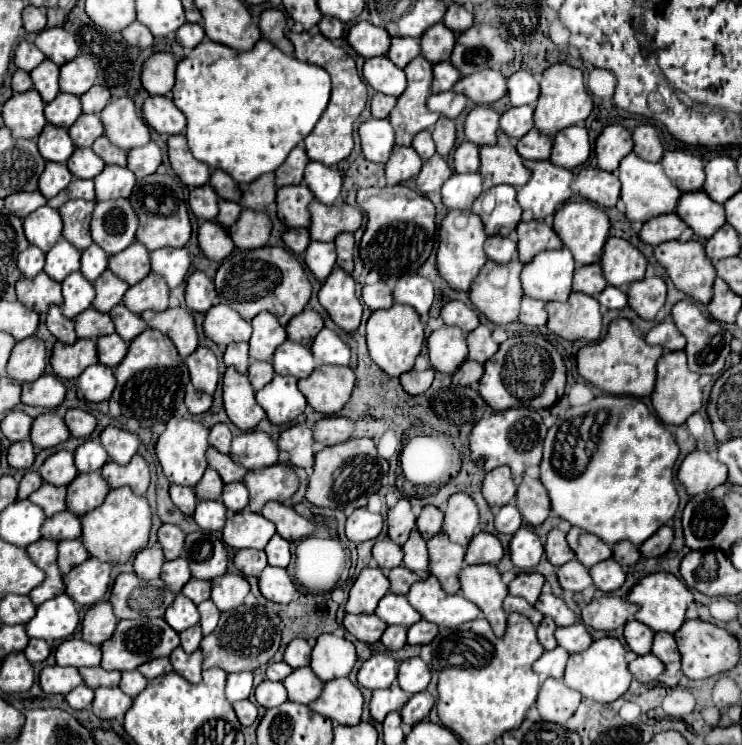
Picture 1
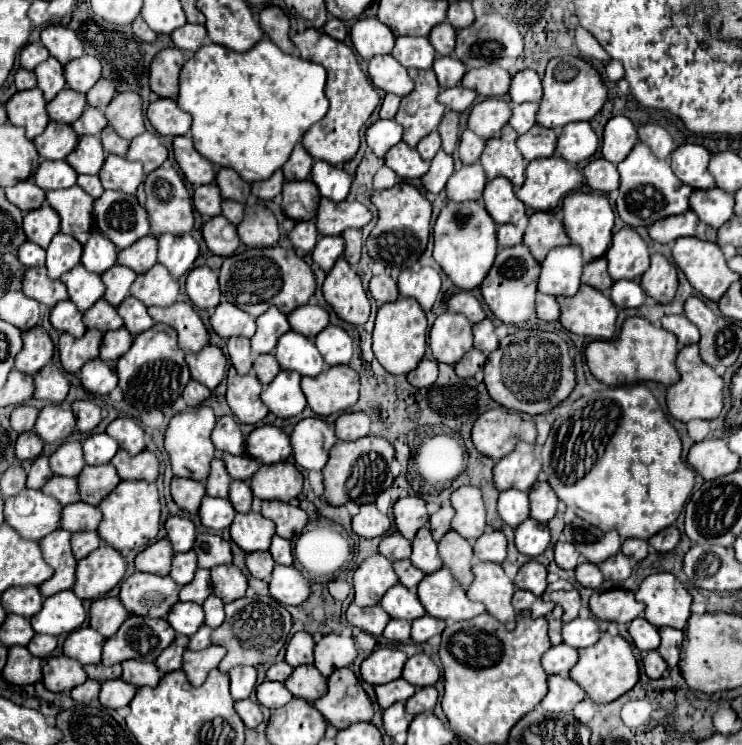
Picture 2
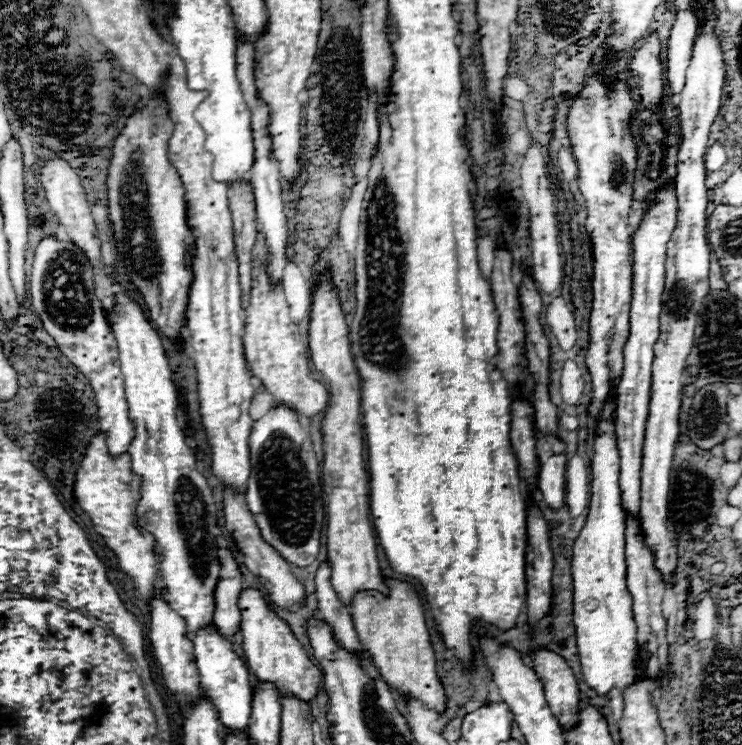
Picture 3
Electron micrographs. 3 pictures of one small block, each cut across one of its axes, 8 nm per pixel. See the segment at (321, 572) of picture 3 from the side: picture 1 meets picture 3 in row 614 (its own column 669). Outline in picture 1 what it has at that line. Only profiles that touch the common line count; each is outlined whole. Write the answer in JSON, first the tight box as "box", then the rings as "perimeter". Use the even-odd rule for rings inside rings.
{"box":[644,322,686,350],"perimeter":[[[662,322],[658,326],[654,326],[646,336],[644,340],[648,344],[658,344],[662,346],[664,350],[684,350],[686,346],[686,340],[684,336],[676,330],[674,322]]]}

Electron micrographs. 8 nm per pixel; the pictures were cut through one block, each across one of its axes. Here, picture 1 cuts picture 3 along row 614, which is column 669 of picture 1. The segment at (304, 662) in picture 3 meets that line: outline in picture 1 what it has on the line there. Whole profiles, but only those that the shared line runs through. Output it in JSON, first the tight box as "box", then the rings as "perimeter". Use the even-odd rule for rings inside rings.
{"box":[654,240,716,302],"perimeter":[[[698,240],[662,242],[654,248],[654,258],[668,272],[674,286],[696,302],[712,300],[712,284],[716,278],[714,264],[706,258]]]}

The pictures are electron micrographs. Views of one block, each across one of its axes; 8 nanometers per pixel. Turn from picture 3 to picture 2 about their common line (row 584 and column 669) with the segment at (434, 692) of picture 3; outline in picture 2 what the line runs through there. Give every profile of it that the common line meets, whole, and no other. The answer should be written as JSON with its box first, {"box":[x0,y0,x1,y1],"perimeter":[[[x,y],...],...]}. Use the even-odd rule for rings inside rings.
{"box":[666,344,724,422],"perimeter":[[[698,344],[684,346],[678,352],[678,356],[676,356],[676,368],[680,372],[680,380],[666,390],[668,412],[676,420],[680,420],[680,422],[688,422],[688,420],[694,420],[694,418],[700,418],[700,420],[718,418],[718,414],[722,412],[722,406],[724,406],[724,396],[722,396],[724,380],[708,364],[704,364],[700,360]]]}

